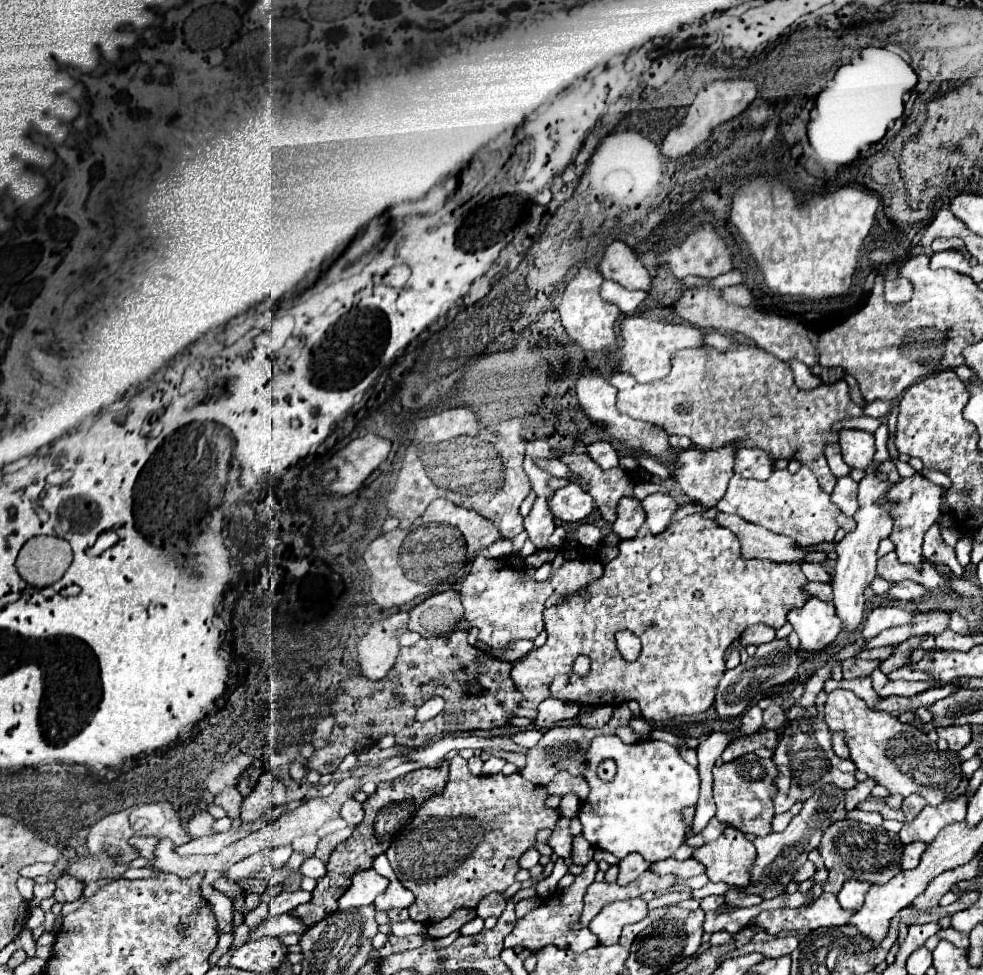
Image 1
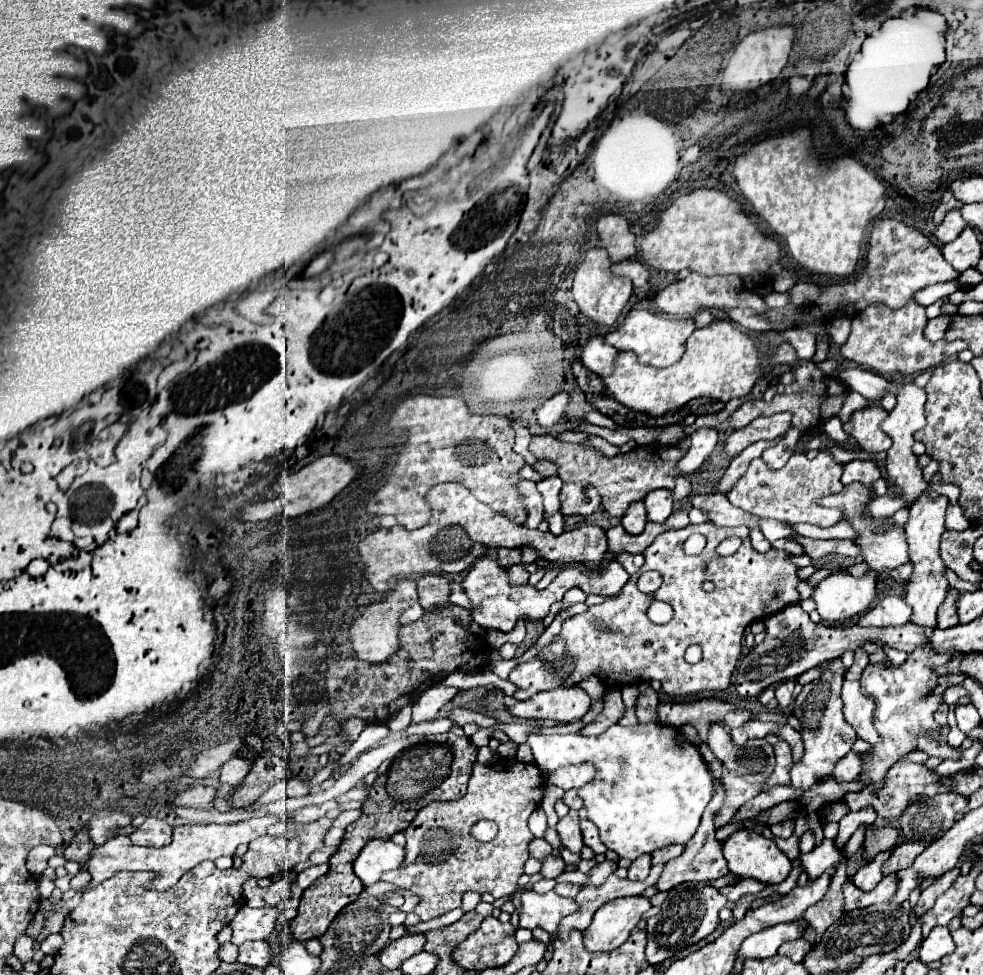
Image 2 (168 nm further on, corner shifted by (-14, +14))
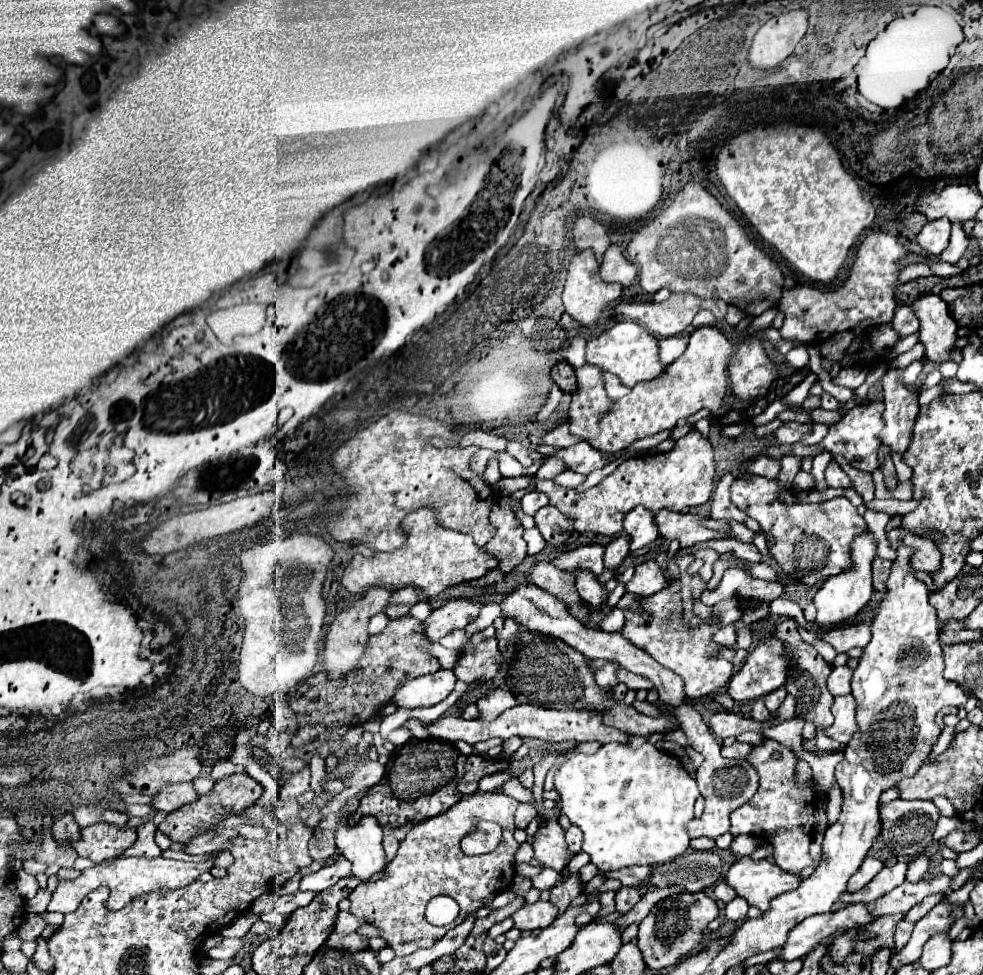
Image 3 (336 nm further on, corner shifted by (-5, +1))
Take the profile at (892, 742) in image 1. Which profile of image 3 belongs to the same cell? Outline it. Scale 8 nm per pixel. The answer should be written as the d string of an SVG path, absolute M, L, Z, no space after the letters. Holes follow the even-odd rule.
M848 694L848 696L836 696L834 698L834 704L832 704L832 716L834 716L834 724L832 726L826 726L824 728L824 734L840 744L846 744L850 742L850 738L858 732L858 726L856 726L856 702L854 698Z

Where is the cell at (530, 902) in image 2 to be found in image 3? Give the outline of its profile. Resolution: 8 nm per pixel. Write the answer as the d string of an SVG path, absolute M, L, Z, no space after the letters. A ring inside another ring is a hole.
M536 902L536 904L524 904L522 910L516 910L512 914L514 926L522 932L532 932L532 930L542 930L554 922L558 914L558 908L550 902Z

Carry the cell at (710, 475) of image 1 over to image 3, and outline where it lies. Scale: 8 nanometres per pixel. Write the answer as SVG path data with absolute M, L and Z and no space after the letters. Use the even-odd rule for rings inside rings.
M788 422L782 424L774 434L776 434L776 442L778 444L794 444L800 442L806 434L812 434L812 422L808 424L796 424L796 422Z

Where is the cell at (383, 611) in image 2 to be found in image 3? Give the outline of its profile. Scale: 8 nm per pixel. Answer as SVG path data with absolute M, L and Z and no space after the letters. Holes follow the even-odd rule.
M370 588L370 590L366 590L366 594L360 600L356 600L354 604L346 606L344 610L340 610L336 614L336 618L332 620L330 630L326 634L326 642L324 642L324 670L326 670L328 678L332 678L332 680L342 678L356 666L358 658L362 658L362 650L366 650L368 620L374 614L382 612L388 600L390 600L390 592L386 588Z

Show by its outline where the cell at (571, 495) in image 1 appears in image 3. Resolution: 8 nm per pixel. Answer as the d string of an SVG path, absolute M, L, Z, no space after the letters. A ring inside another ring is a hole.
M544 506L534 514L536 528L540 530L542 538L552 546L562 546L572 534L572 522L566 518L558 508Z

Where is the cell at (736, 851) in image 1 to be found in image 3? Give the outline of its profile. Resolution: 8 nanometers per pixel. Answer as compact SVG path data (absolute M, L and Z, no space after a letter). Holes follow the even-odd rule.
M744 856L730 866L726 872L726 882L750 906L766 912L770 910L770 900L794 890L802 882L802 876L788 874L768 860L752 860L750 856Z

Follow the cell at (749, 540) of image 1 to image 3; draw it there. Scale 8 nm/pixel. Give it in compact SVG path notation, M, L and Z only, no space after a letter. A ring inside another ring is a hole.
M660 510L654 514L654 522L658 526L660 536L664 536L668 540L678 540L680 548L690 548L704 540L728 538L728 534L708 530L702 524L704 518L700 518L696 514L680 514L680 512L672 512L672 510Z

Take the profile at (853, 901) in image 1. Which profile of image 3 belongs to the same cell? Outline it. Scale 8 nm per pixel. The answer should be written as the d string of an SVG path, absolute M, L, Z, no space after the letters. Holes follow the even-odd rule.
M868 856L866 862L860 866L858 874L854 874L854 878L850 878L850 882L848 882L848 892L856 892L856 890L864 888L882 868L884 868L884 864L882 864L880 860Z

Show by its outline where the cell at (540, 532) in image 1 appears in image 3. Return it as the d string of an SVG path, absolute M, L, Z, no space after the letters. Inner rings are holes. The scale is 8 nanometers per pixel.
M532 490L532 492L526 492L524 496L522 496L522 510L524 510L524 514L530 514L530 516L534 516L542 506L546 506L548 504L548 498L542 494L542 492L538 492L538 490Z

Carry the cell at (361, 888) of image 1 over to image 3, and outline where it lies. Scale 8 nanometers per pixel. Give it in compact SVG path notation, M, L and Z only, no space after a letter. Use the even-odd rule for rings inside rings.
M344 806L338 812L336 846L338 852L348 858L354 866L354 876L370 880L376 872L386 866L382 850L382 828L374 816L364 816L358 822L350 822L354 812Z

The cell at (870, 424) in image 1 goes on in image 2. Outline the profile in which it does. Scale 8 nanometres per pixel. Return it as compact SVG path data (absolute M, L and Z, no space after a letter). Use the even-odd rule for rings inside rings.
M851 391L851 393L847 395L847 401L843 403L843 409L841 409L841 413L839 413L839 419L841 419L841 423L847 423L853 411L857 411L857 409L865 409L867 405L869 405L869 401L867 401L863 395L859 395L859 393Z

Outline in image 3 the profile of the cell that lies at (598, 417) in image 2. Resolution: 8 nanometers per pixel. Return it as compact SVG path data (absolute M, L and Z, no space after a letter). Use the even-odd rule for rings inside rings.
M568 424L556 426L552 432L548 432L548 434L542 438L542 444L554 446L554 448L568 448L568 446L572 446L572 444L576 444L576 442L580 442L580 438L570 436Z

